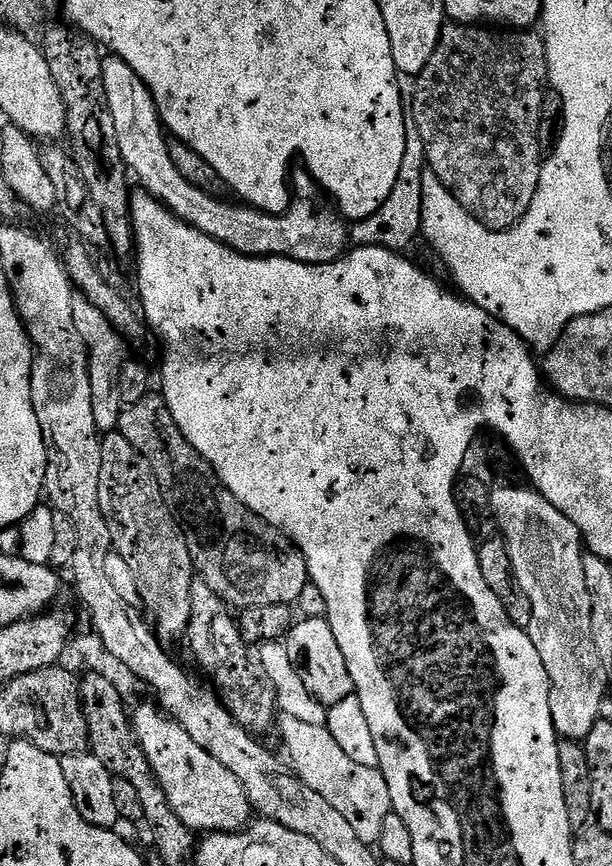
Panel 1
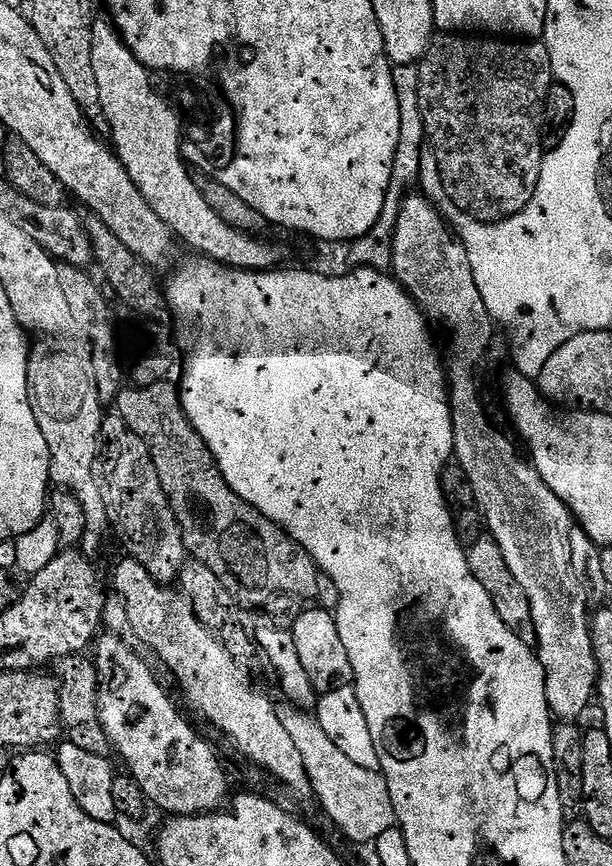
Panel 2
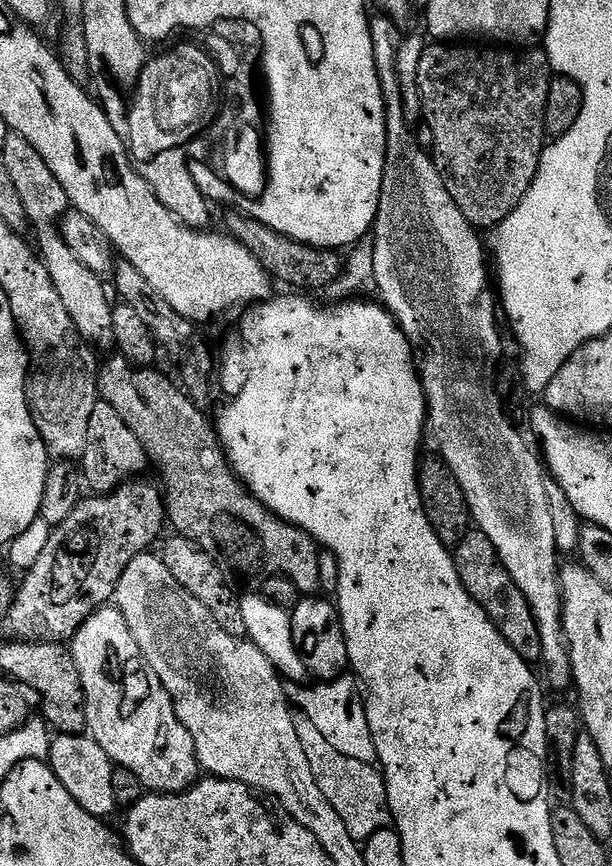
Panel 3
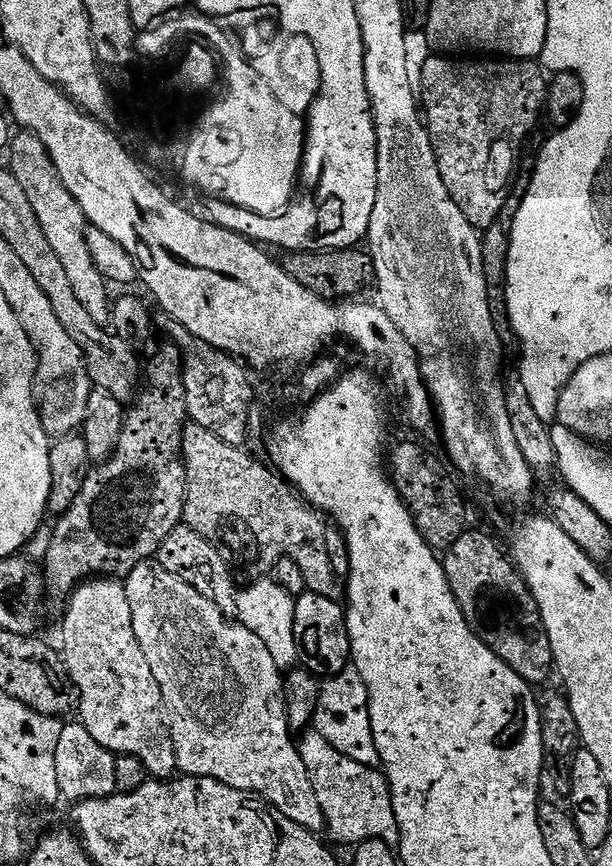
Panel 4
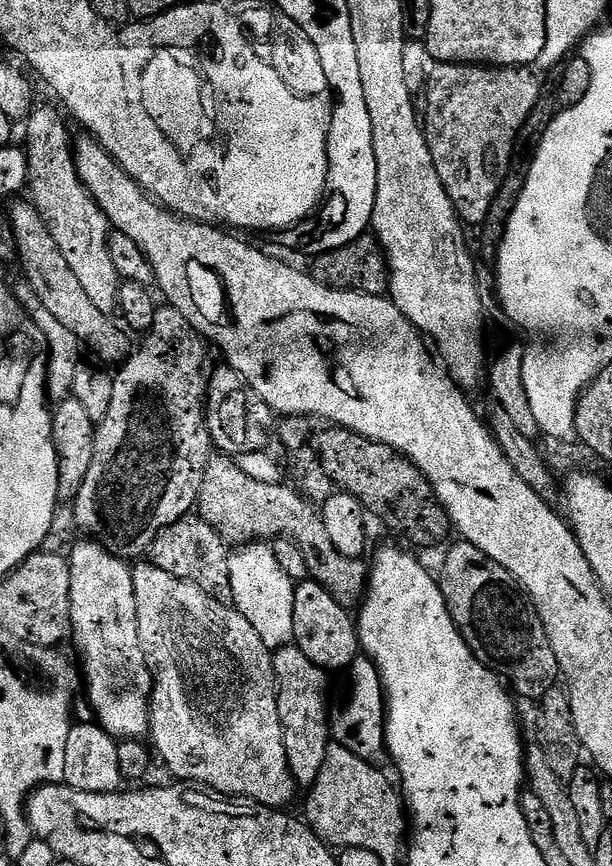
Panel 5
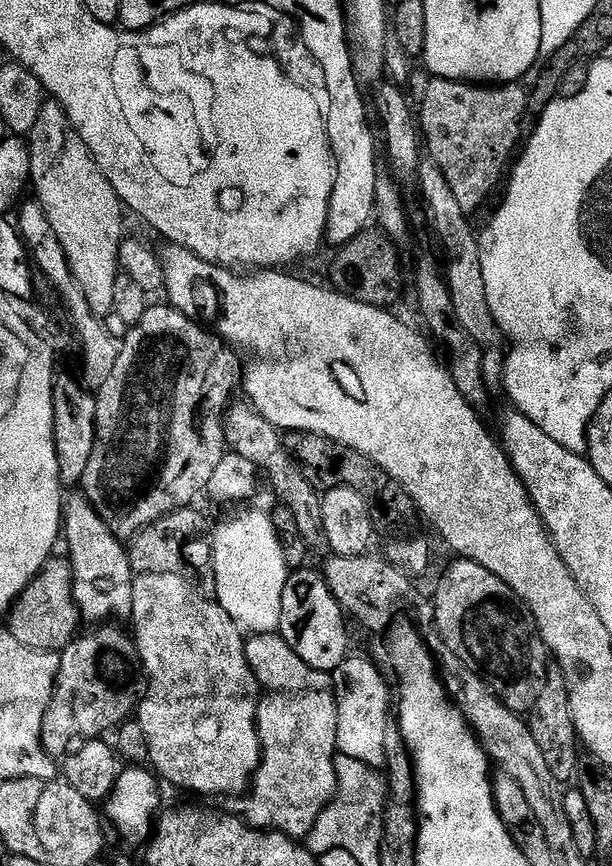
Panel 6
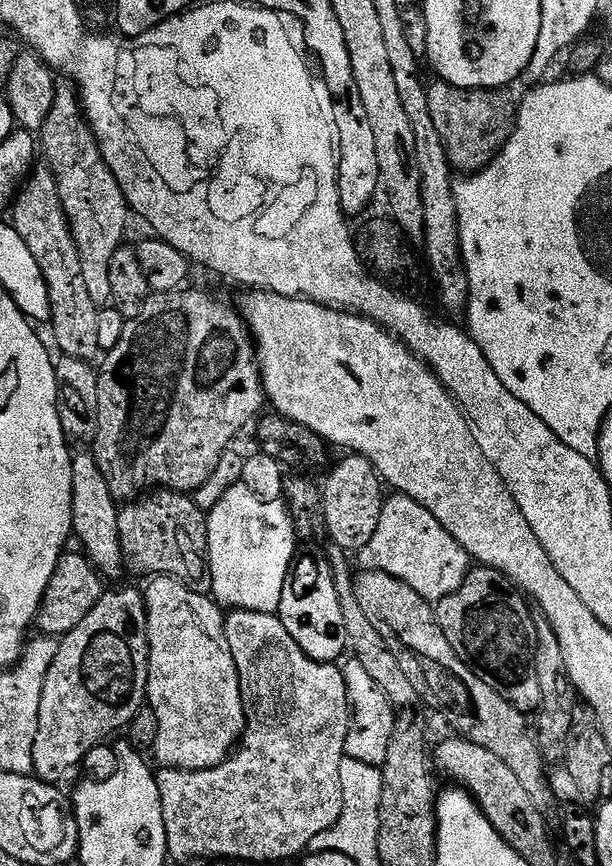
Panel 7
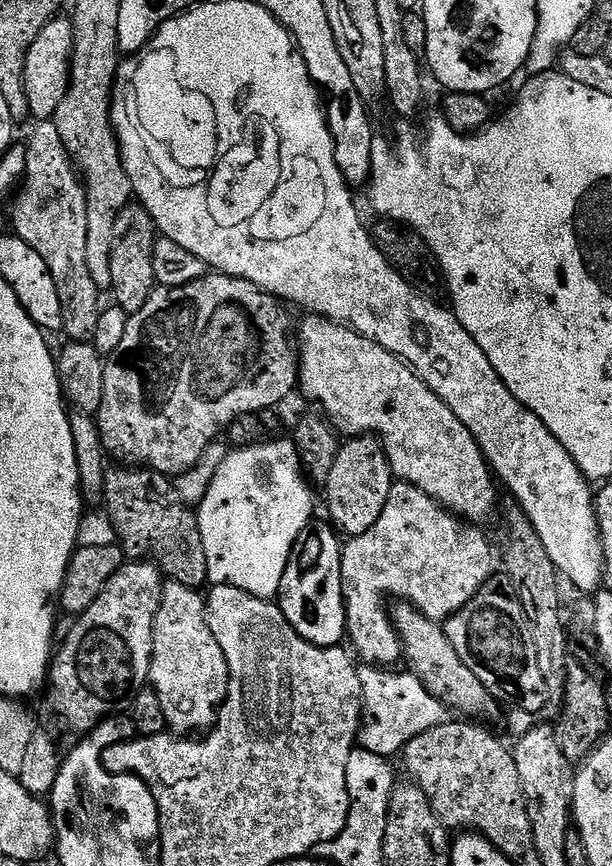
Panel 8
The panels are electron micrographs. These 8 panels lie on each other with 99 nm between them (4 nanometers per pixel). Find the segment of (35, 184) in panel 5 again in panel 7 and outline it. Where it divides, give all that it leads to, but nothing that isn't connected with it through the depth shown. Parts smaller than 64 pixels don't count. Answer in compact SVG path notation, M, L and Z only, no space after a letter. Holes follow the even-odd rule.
M60 82L56 85L54 94L54 106L50 110L50 118L46 118L43 128L38 133L39 143L42 145L42 156L46 159L47 167L51 168L56 176L60 196L64 200L64 213L68 215L68 224L72 227L72 237L76 239L76 245L82 258L82 270L86 278L86 288L90 290L90 298L98 306L104 306L111 301L110 290L110 258L125 243L124 231L128 228L128 216L130 209L128 199L124 196L124 190L118 186L110 166L102 158L100 144L96 135L92 132L92 125L88 123L80 102L80 93L72 82Z

